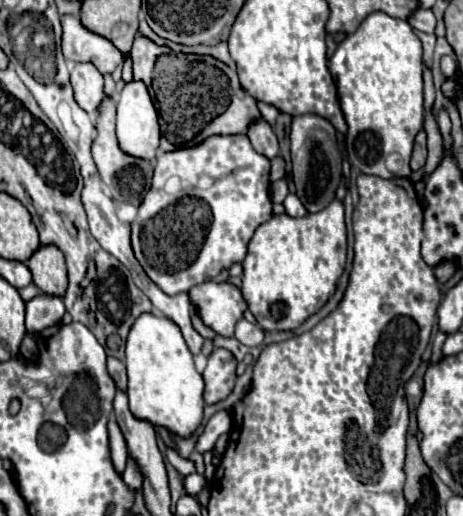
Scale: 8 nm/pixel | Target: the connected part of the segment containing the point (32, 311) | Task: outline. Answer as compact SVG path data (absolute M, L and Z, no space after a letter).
M39 295L27 303L27 319L25 327L29 333L39 333L47 327L53 327L61 323L66 309L61 297L49 297L49 295Z

